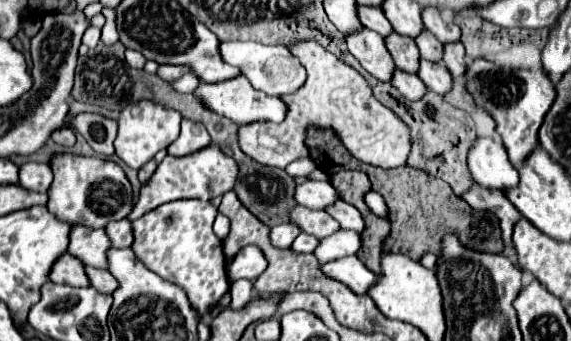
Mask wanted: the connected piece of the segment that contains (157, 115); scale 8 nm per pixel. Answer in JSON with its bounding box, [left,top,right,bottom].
[115,101,181,169]

